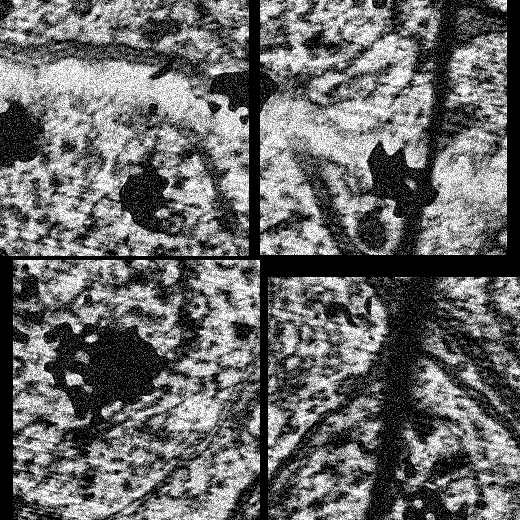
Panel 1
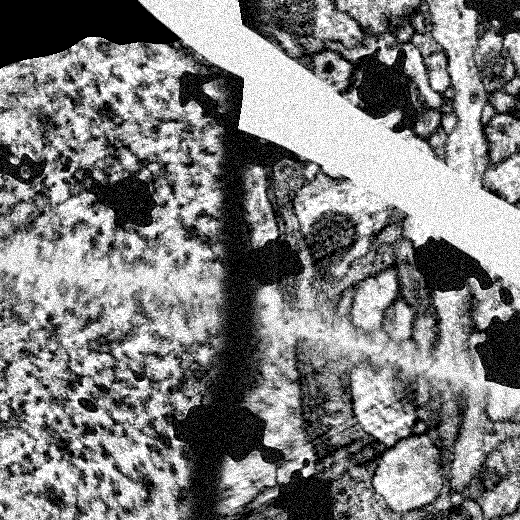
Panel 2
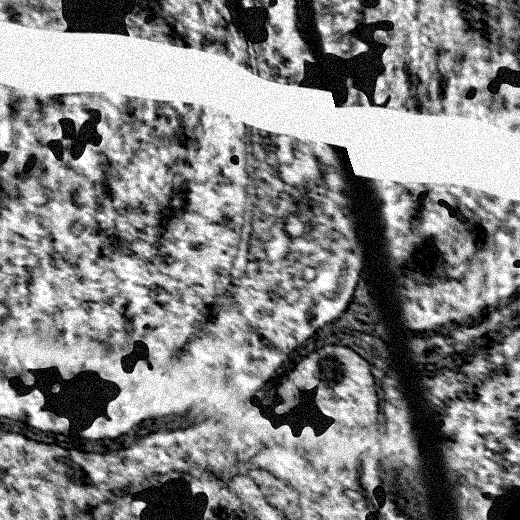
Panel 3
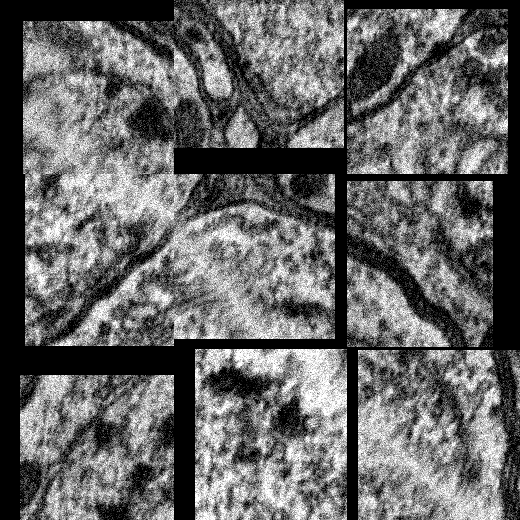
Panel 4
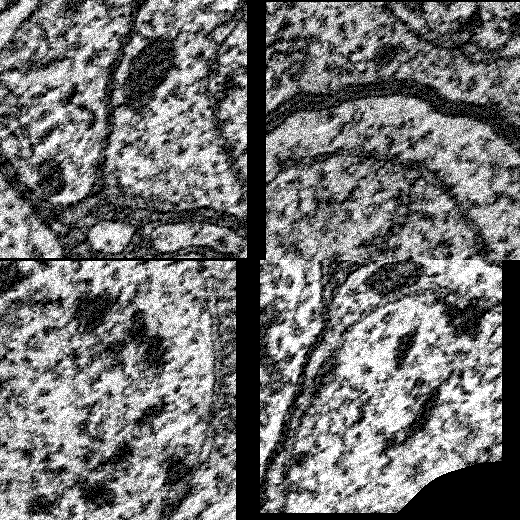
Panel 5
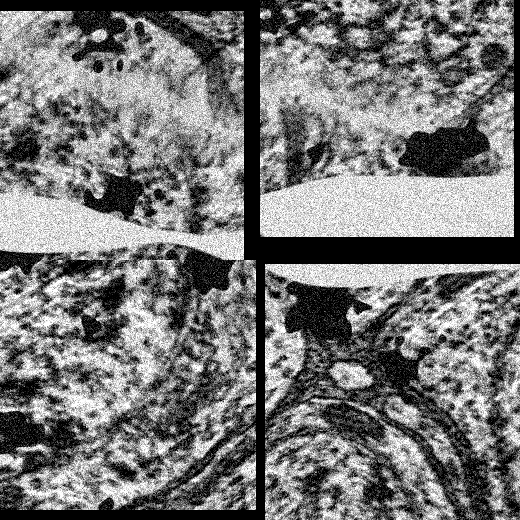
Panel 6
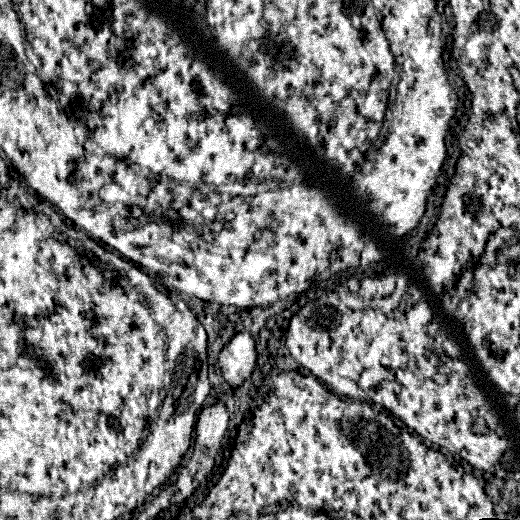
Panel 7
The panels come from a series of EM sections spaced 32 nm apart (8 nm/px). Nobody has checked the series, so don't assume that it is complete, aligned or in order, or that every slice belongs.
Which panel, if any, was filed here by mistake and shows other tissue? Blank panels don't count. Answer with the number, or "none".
2

